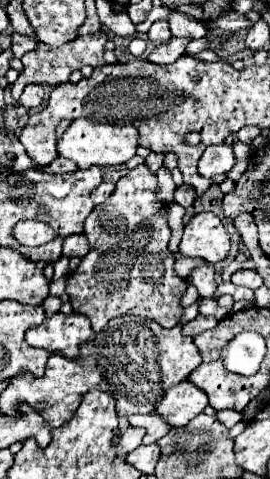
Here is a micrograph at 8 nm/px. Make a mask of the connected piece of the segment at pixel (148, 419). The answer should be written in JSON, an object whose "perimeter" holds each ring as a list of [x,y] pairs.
{"perimeter":[[[156,413],[130,415],[130,423],[136,425],[136,427],[144,427],[146,429],[146,437],[142,440],[142,444],[146,443],[146,445],[156,443],[160,437],[164,437],[170,431],[168,423],[162,421]]]}

